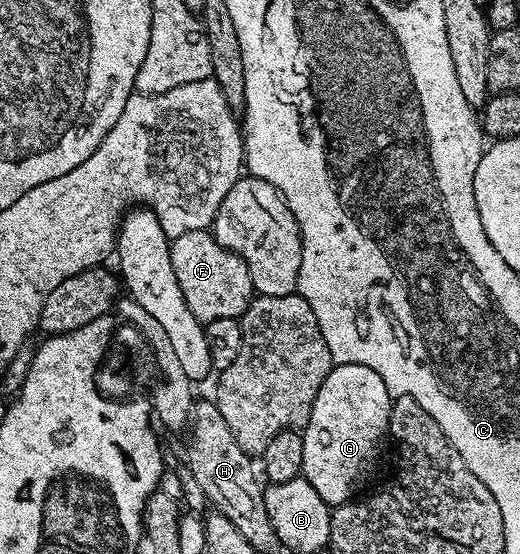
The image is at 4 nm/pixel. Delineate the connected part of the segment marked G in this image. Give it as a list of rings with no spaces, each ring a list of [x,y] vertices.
[[[363,364],[334,365],[327,380],[323,380],[323,388],[319,388],[319,396],[315,396],[309,422],[301,434],[301,473],[330,508],[354,501],[364,491],[361,489],[365,481],[377,466],[381,441],[389,434],[392,407],[383,376]]]

